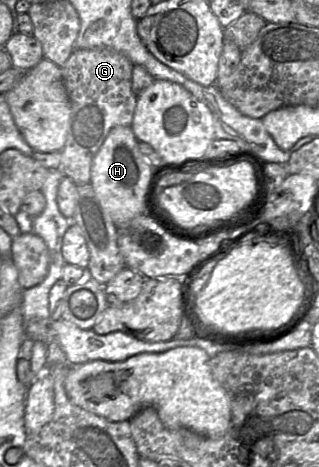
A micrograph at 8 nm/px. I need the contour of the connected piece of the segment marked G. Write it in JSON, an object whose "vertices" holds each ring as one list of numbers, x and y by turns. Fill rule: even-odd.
{"vertices":[[77,49,60,68,70,103,67,138,61,150,60,171,76,186,90,182,93,158,110,130,117,126,130,127,137,103,131,88,134,65,123,54,107,49]]}

